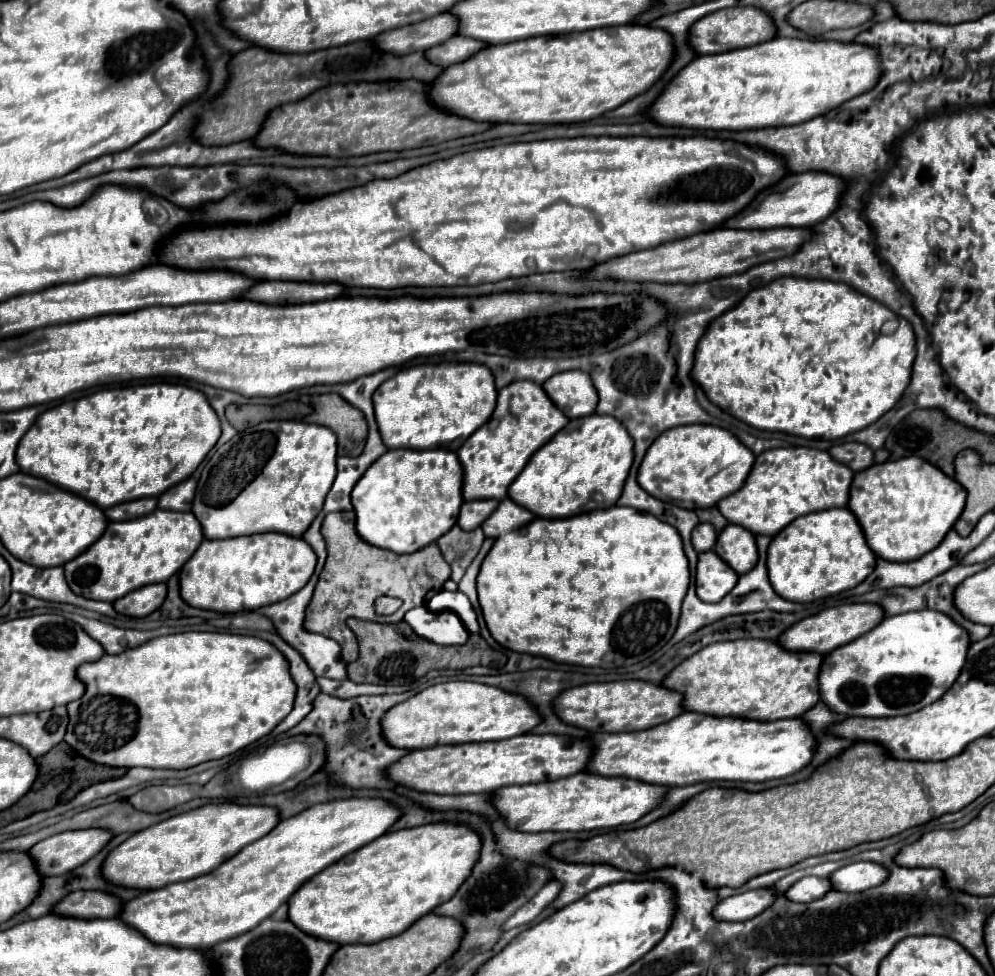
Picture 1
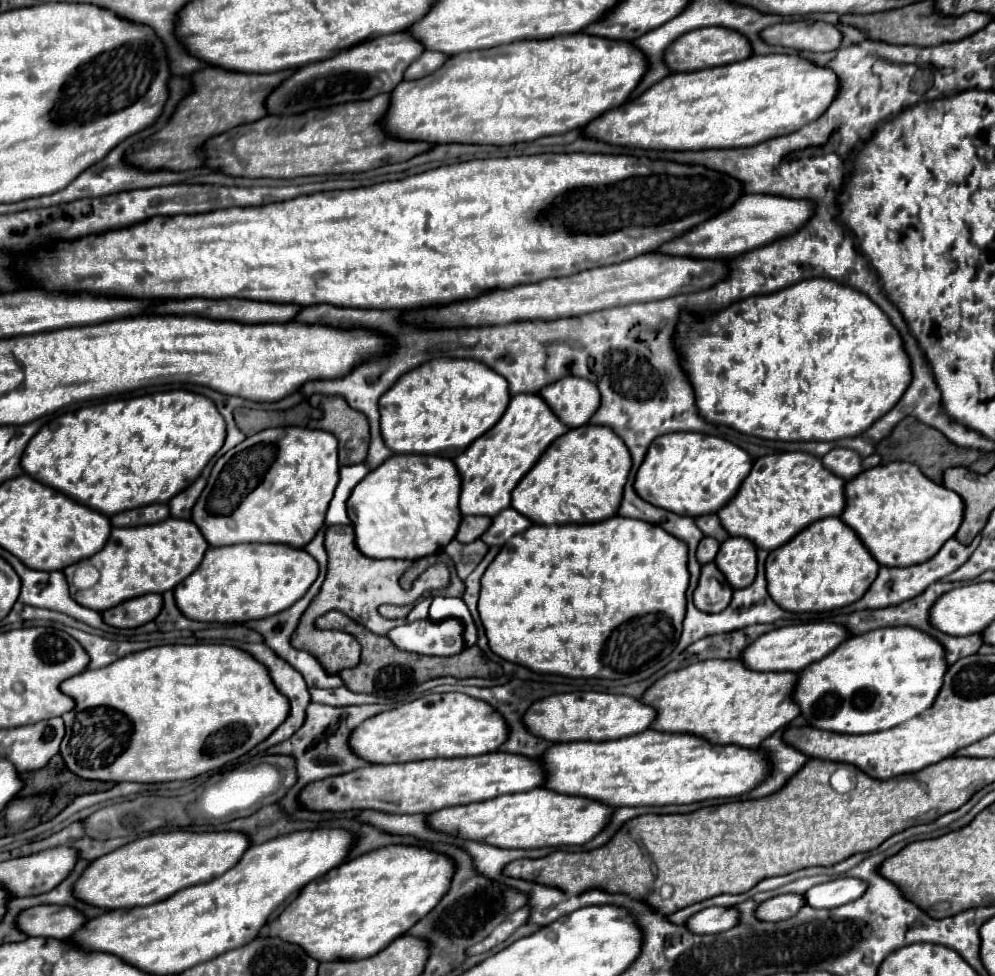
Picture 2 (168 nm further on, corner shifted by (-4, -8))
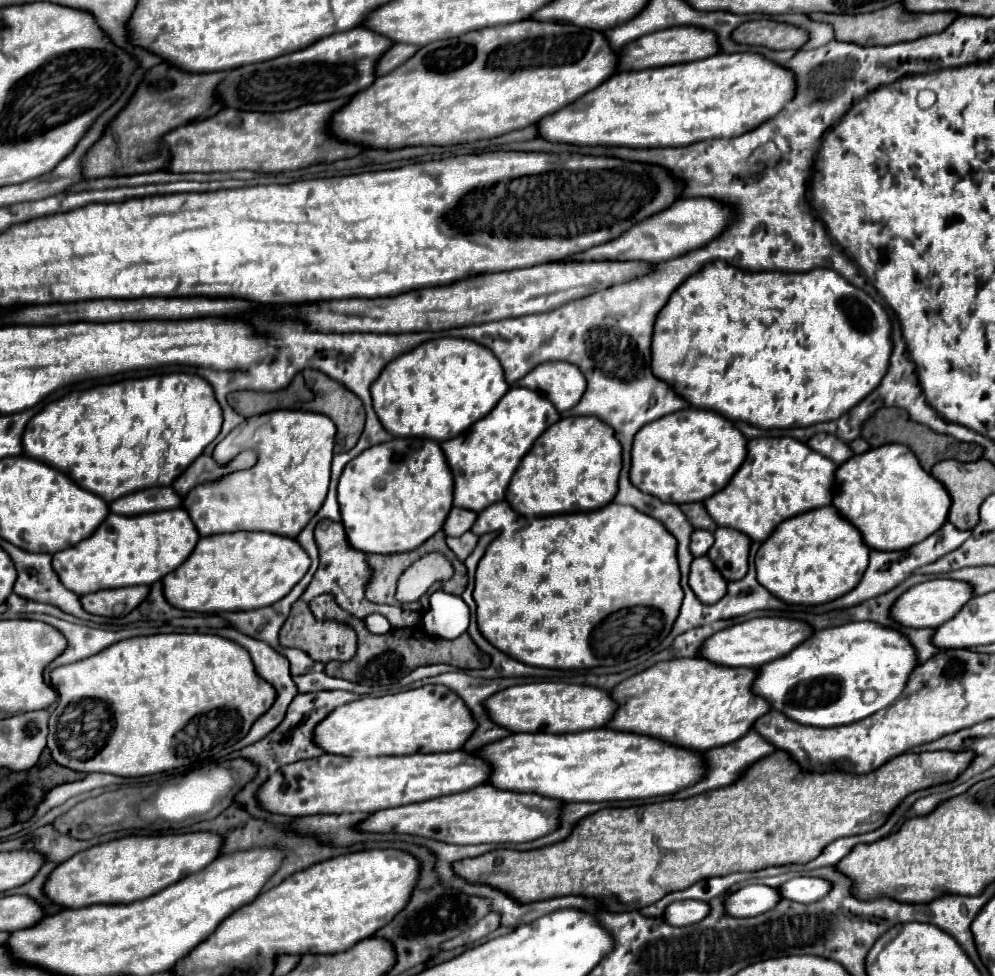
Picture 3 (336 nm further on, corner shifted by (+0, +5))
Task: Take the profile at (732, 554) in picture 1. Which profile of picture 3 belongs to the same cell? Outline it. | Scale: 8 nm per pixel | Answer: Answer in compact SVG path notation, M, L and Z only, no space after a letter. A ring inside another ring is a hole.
M717 528L715 544L707 556L725 580L741 580L747 574L751 538L733 528Z

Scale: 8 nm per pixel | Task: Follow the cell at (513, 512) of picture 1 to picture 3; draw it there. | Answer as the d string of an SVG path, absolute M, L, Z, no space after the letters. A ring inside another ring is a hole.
M501 500L491 504L477 516L471 532L475 532L477 536L483 536L487 532L497 532L507 524L511 524L515 518L517 518L517 512L507 504L507 500Z

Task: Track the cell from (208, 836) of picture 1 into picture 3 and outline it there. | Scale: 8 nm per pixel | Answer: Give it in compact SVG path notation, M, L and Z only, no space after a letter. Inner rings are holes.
M187 832L187 834L157 834L157 836L123 836L83 852L59 864L47 884L45 894L59 906L83 908L97 904L95 898L135 898L143 900L181 878L203 870L211 864L223 848L223 840L215 832Z

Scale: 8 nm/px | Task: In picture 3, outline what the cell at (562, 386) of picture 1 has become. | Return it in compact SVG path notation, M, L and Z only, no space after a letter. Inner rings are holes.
M545 362L529 372L519 384L547 396L559 412L571 410L587 388L583 372L569 362Z

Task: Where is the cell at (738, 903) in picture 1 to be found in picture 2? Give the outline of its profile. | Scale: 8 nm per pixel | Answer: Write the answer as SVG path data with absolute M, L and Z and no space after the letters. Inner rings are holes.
M707 907L705 911L699 911L689 917L687 929L697 935L709 935L709 933L721 933L737 923L737 909L733 907Z

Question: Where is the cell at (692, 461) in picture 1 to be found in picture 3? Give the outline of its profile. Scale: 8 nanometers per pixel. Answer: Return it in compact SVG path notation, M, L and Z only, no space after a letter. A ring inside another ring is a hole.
M685 408L643 426L631 452L631 482L661 502L703 502L719 492L747 456L747 438L717 412Z

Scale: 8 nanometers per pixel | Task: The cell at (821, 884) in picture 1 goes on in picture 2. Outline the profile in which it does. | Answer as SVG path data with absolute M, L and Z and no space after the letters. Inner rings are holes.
M795 893L777 895L777 897L771 897L763 903L759 903L755 915L761 921L781 921L781 919L795 915L803 907L803 903L805 903L803 895L795 895Z

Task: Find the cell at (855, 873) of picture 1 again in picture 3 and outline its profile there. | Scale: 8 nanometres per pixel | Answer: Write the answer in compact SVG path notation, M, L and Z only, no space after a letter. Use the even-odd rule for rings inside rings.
M797 876L779 888L783 898L805 902L805 904L821 900L823 896L827 896L829 890L831 890L831 882L815 876Z

